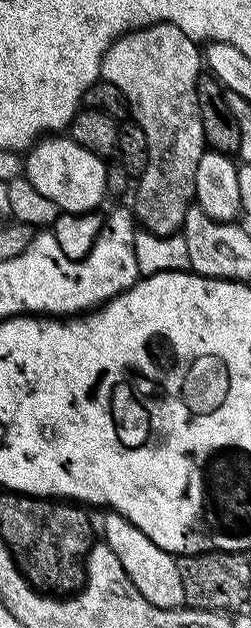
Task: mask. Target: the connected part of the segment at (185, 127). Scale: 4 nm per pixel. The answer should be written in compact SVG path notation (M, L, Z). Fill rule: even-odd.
M159 21L156 25L132 29L104 52L100 77L114 83L126 95L131 120L146 131L150 147L146 171L138 179L140 186L134 189L134 216L143 232L159 237L179 234L186 211L193 208L194 175L198 175L198 159L206 151L196 94L196 81L201 76L201 46L170 23Z

